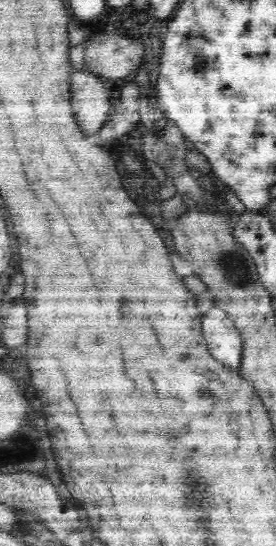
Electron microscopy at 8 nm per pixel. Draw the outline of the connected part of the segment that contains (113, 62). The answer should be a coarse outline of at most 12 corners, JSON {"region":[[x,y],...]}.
{"region":[[98,33],[85,41],[84,71],[129,79],[140,38]]}

